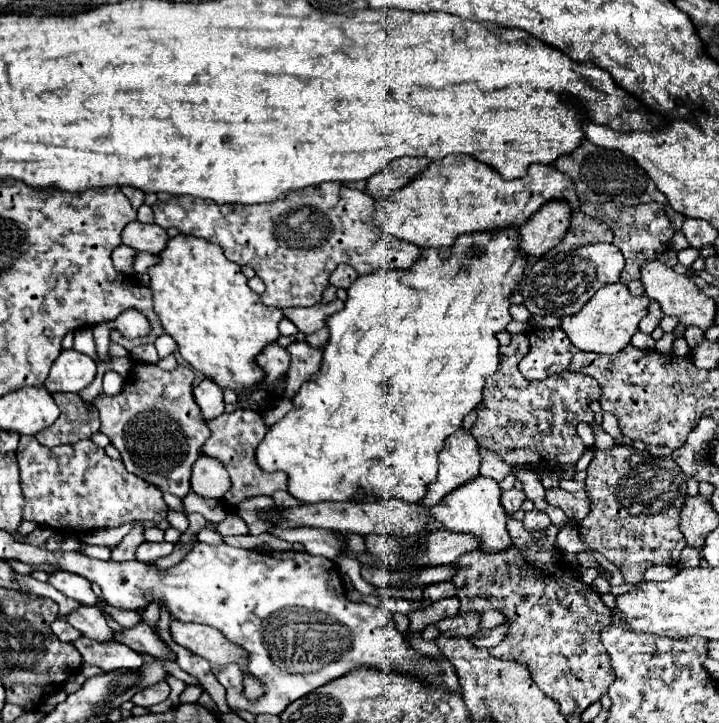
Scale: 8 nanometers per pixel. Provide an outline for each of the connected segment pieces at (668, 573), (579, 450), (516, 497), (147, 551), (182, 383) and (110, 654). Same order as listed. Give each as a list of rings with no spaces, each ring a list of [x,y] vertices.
[[[651,566],[647,572],[645,572],[645,580],[667,580],[667,578],[673,578],[677,574],[677,568],[675,566]]]
[[[513,334],[511,344],[499,348],[499,370],[483,390],[483,404],[475,408],[477,422],[471,434],[481,448],[497,452],[509,466],[527,465],[544,471],[552,470],[550,466],[575,464],[585,454],[575,428],[579,422],[593,422],[595,414],[589,410],[589,402],[599,400],[599,384],[595,378],[575,372],[555,374],[541,382],[525,380],[517,364],[527,354],[527,348],[527,334]]]
[[[511,488],[511,490],[507,490],[507,492],[501,494],[501,504],[503,504],[503,508],[505,508],[507,514],[513,514],[515,510],[519,510],[523,500],[525,500],[525,492],[521,492],[517,488]]]
[[[143,542],[137,548],[137,560],[143,560],[145,564],[161,558],[161,556],[169,556],[173,552],[173,544],[171,542]]]
[[[135,362],[121,394],[113,398],[99,394],[93,400],[101,416],[101,432],[121,452],[127,470],[179,498],[189,492],[191,466],[209,438],[209,428],[193,396],[193,380],[195,374],[187,366],[165,372],[155,364]]]
[[[81,636],[79,640],[73,642],[73,646],[83,656],[83,662],[99,666],[107,672],[117,670],[117,668],[135,670],[135,668],[143,666],[143,656],[137,654],[135,650],[131,650],[129,646],[119,644],[119,642],[99,644],[97,640],[87,640],[85,636]]]

